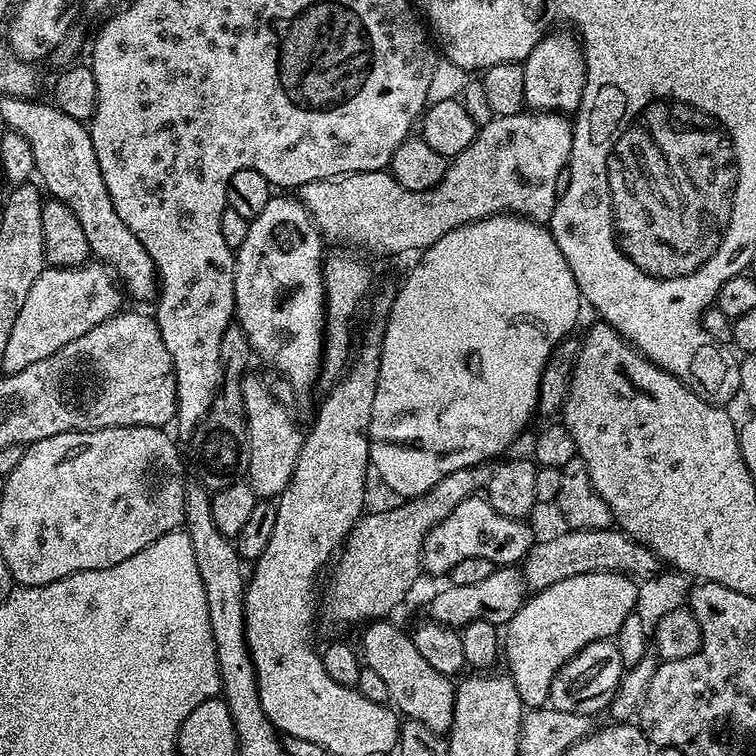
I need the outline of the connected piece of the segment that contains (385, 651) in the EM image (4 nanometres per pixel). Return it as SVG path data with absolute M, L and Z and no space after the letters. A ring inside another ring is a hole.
M381 618L371 621L365 627L368 629L364 632L363 663L386 681L388 699L401 717L417 720L439 734L451 732L456 684L434 670L419 654L411 635L407 631L404 633L390 621L391 619Z

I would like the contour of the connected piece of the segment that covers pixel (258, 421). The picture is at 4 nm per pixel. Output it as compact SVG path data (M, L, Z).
M252 374L245 375L242 381L244 416L248 420L248 446L246 449L246 483L257 497L278 498L290 482L296 469L298 454L304 445L305 433L300 432L292 416L276 401L274 393L264 380Z

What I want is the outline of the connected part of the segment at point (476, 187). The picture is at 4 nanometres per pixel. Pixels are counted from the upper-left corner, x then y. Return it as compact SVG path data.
M525 110L514 114L513 116L497 116L491 122L477 131L474 142L466 146L459 154L451 157L446 174L438 186L430 190L406 190L406 186L399 184L393 178L391 171L381 170L378 172L352 172L349 176L334 176L331 180L319 180L318 182L306 182L298 189L298 199L301 204L307 208L312 216L312 222L320 230L321 237L325 241L333 240L336 244L349 244L349 249L360 250L356 248L365 248L368 252L377 252L380 256L396 256L399 252L416 252L434 246L442 234L450 234L450 230L458 230L458 226L466 226L475 220L484 220L488 216L498 216L501 213L514 216L523 216L526 220L537 222L551 221L552 211L558 199L556 187L558 186L558 174L565 171L568 166L568 158L572 154L572 125L573 121L567 115L559 112L533 112Z

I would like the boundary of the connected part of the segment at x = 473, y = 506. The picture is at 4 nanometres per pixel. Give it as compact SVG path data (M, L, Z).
M475 494L454 506L453 512L429 531L424 542L422 568L425 573L433 572L444 578L451 568L462 562L462 558L486 558L494 566L516 566L528 555L533 543L532 528L528 522L498 514L487 498Z

